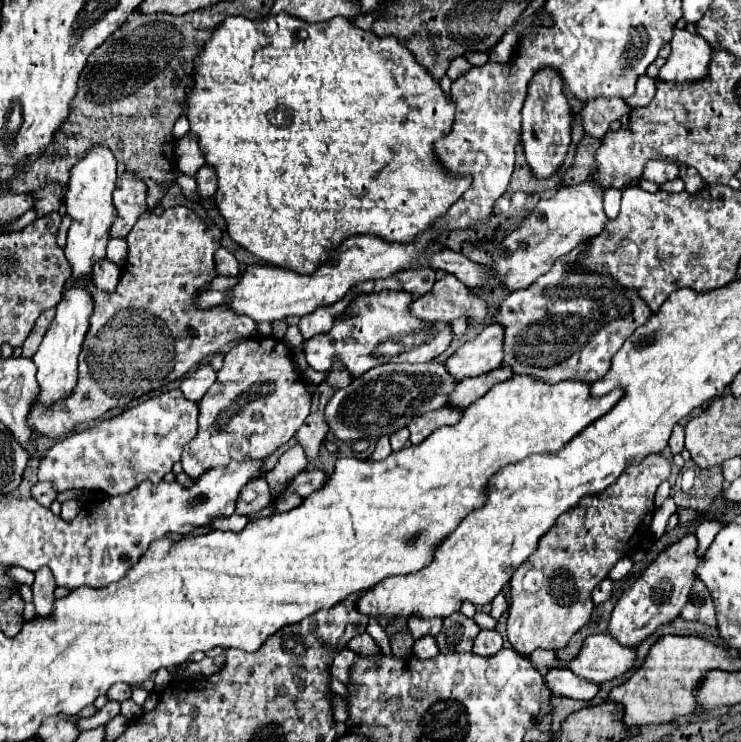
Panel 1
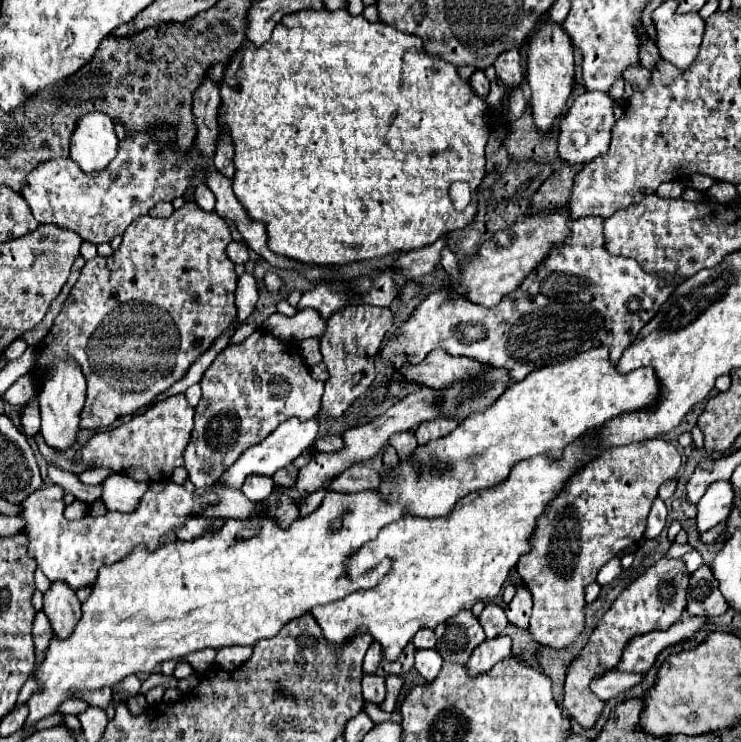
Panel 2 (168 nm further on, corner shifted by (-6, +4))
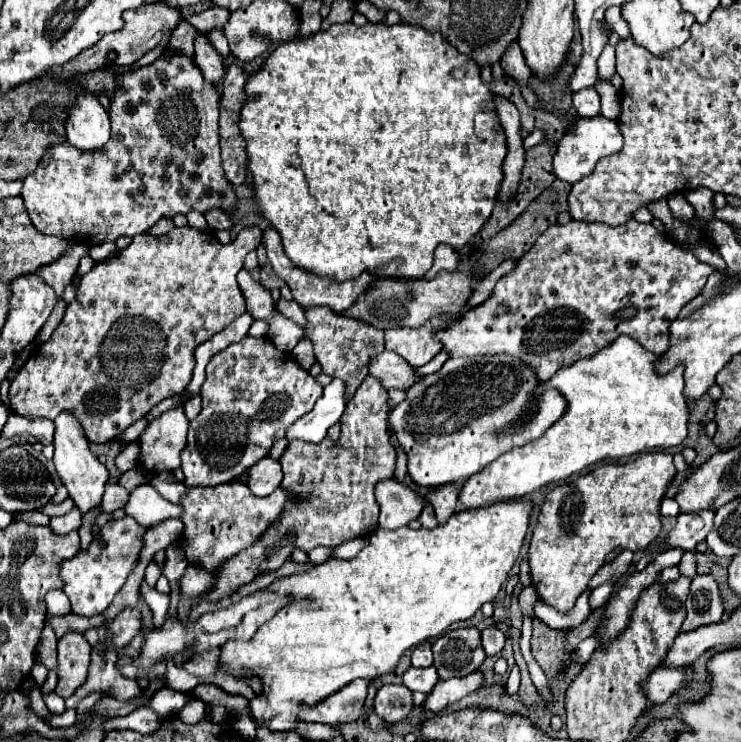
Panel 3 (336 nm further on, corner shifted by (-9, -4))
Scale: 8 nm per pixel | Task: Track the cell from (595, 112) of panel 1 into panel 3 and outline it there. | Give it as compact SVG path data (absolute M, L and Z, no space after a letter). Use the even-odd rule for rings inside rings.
M599 115L599 117L577 117L575 125L561 137L561 141L557 145L557 153L553 157L555 175L561 181L573 185L583 177L589 177L601 157L613 155L621 147L623 147L623 137L621 137L617 121L605 119L603 115Z

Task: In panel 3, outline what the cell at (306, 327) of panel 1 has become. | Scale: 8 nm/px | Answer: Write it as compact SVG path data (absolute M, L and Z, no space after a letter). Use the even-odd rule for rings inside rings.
M303 337L303 339L299 341L299 345L295 345L293 357L297 359L297 363L299 363L303 369L309 369L309 367L311 367L311 363L315 361L315 357L313 357L313 345L311 345L309 337Z

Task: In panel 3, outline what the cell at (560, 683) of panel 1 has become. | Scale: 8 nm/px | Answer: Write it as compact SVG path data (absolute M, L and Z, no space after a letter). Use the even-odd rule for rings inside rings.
M679 667L679 669L655 669L649 673L649 677L643 681L641 691L651 703L665 703L673 691L685 685L685 681L691 677L689 667Z

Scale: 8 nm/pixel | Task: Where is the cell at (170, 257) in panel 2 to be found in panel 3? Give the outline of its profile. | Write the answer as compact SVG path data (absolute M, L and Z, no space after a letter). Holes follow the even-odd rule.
M185 225L185 227L173 227L167 235L161 235L161 237L155 237L155 235L149 235L149 233L135 235L133 243L127 249L117 251L115 257L97 263L87 275L83 275L81 285L77 289L77 297L67 305L65 317L57 325L57 329L53 331L51 339L45 341L45 343L41 343L39 347L35 347L35 351L31 353L31 357L27 359L27 363L19 369L19 373L11 381L11 387L9 387L9 405L11 405L11 409L17 415L23 415L23 417L29 419L47 418L51 421L54 421L55 417L63 409L69 409L69 411L73 411L77 415L77 419L85 427L85 433L87 433L89 441L95 441L95 443L113 441L121 431L125 431L137 419L145 417L159 401L183 393L185 387L187 387L187 383L191 381L191 375L193 375L193 367L195 367L193 353L195 353L195 349L203 341L209 341L215 333L223 331L231 321L235 321L237 317L241 317L245 313L243 293L241 293L235 277L243 269L245 255L249 251L255 251L259 247L259 241L261 241L261 229L259 227L247 227L247 229L243 229L237 235L237 239L231 241L231 243L227 243L227 245L219 243L219 239L217 239L217 235L213 231L209 231L209 229L207 231L199 231L199 229L189 227L189 225Z

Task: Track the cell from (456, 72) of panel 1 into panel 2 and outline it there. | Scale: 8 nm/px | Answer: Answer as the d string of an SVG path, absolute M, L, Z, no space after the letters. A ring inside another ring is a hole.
M476 71L472 77L470 77L470 85L474 87L474 91L480 95L480 97L486 97L490 93L490 81L486 79L486 75L482 71Z

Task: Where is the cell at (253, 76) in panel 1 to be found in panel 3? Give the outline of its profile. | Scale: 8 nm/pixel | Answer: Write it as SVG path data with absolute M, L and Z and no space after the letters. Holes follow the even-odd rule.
M353 21L343 25L331 25L327 31L317 31L309 37L295 37L279 45L269 59L249 75L245 83L245 101L241 109L239 129L247 141L247 167L253 173L253 203L255 211L265 217L281 235L287 257L307 273L319 279L347 281L361 275L363 271L381 273L391 277L399 273L409 279L423 277L433 265L433 251L439 243L463 249L479 233L483 223L489 219L499 183L503 179L503 159L507 155L505 135L495 113L491 91L479 77L479 67L469 57L463 57L453 49L439 33L427 33L415 25L383 25L365 23L355 25Z

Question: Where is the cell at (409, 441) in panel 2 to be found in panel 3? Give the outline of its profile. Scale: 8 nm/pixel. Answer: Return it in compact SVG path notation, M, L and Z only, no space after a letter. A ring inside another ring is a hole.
M425 503L425 507L423 507L423 513L419 515L419 521L421 521L421 525L423 525L423 527L427 527L427 529L433 529L433 527L437 527L437 521L435 521L433 507L431 507L429 503Z

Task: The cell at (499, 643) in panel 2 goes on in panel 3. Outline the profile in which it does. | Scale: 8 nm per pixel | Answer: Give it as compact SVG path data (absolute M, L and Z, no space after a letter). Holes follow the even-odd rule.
M475 671L475 673L469 673L467 677L453 677L453 679L445 679L445 681L439 681L435 685L435 689L431 691L431 695L425 699L425 709L427 711L433 711L433 713L439 713L441 709L445 709L447 705L467 697L469 693L477 691L481 685L483 685L483 673L481 671Z

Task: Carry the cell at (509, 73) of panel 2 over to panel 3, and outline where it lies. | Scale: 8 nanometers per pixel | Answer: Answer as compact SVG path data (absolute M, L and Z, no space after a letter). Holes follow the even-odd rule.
M511 45L505 53L505 57L501 59L501 67L505 71L505 75L513 81L519 81L519 83L527 83L529 81L529 75L531 75L531 69L525 65L525 59L523 59L523 53L519 49L519 45Z

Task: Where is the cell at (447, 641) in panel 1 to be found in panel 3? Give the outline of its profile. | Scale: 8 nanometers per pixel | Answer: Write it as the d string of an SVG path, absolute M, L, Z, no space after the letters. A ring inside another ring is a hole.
M475 627L451 629L433 643L433 665L441 679L463 677L481 667L485 651L481 647L481 635Z

